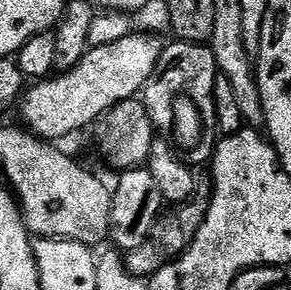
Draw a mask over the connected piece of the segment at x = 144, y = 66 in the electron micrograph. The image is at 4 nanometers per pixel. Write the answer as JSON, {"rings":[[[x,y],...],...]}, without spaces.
{"rings":[[[129,35],[109,45],[88,46],[72,68],[52,74],[26,88],[21,99],[26,130],[44,141],[59,141],[82,127],[90,128],[100,117],[144,90],[158,63],[164,44],[151,35]]]}

